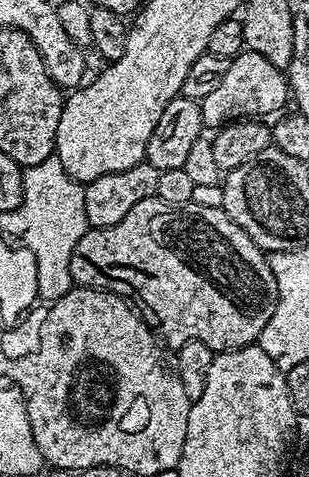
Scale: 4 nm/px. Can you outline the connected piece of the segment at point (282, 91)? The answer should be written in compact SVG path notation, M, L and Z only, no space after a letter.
M242 51L230 60L227 75L223 75L223 83L219 83L211 95L200 101L201 124L206 130L217 131L230 122L242 119L265 119L268 113L280 114L290 101L291 90L286 74L267 63L263 55Z

